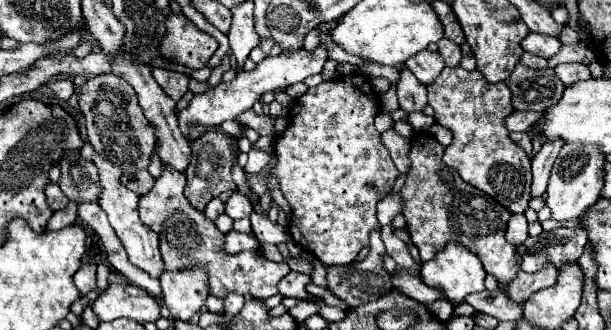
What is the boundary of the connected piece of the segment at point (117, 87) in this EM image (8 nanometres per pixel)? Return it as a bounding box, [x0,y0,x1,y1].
[79,75,155,171]

